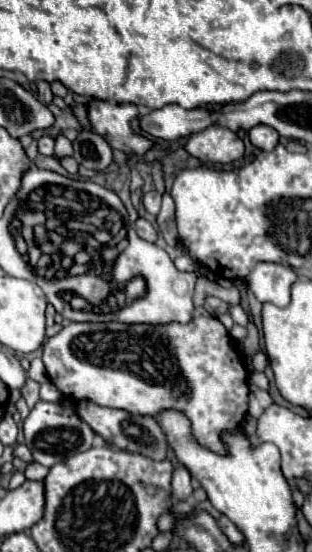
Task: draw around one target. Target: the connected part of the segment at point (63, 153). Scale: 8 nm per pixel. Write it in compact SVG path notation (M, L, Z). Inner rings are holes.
M63 135L57 137L55 141L55 157L57 159L63 159L63 157L71 157L73 155L73 147L71 147L71 141Z

